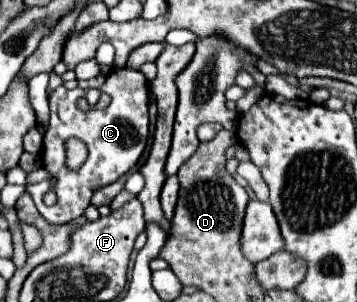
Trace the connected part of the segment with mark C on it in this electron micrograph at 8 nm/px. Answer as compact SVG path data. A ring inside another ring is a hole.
M115 68L107 76L105 84L101 88L75 88L67 90L65 86L59 86L51 98L51 118L49 126L43 136L43 150L41 150L41 164L49 172L51 178L55 178L55 192L59 196L55 206L45 206L43 204L43 194L51 188L51 180L43 180L39 184L27 186L27 192L33 196L33 202L39 210L39 214L51 222L51 224L67 224L73 218L85 214L85 210L91 206L93 192L115 182L119 176L123 176L129 168L133 168L139 160L139 156L145 150L147 144L147 134L149 134L149 84L143 72L133 70L133 68ZM101 94L111 96L111 104L103 110L95 108L99 102ZM79 98L85 98L89 104L89 110L81 110L77 106ZM67 138L79 138L87 144L89 156L85 164L77 170L71 172L65 166L65 148L63 142Z

